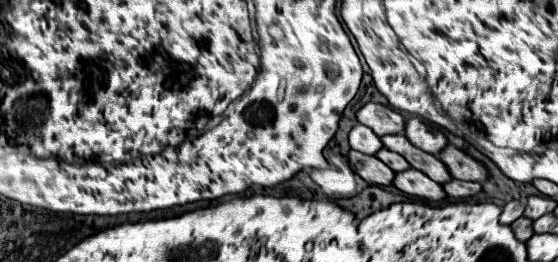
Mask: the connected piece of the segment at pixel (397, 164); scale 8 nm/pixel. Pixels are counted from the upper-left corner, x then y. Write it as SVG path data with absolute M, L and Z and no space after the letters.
M382 148L380 154L376 154L376 158L386 162L394 172L404 172L404 170L412 168L412 166L408 166L408 162L406 162L406 158L402 154L394 154L392 150L386 150L386 148Z

